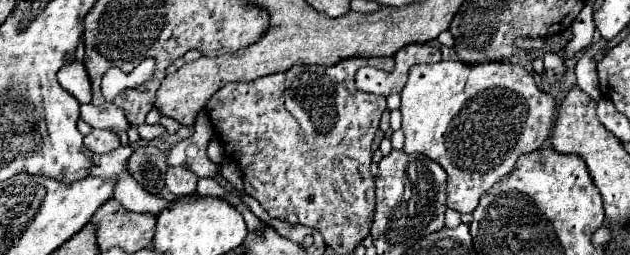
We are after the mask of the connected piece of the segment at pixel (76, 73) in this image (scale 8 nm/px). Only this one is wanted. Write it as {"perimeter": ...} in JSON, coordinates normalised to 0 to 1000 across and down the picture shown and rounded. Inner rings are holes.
{"perimeter":[[[116,243],[110,259],[103,259],[94,290],[94,329],[113,369],[119,376],[119,392],[125,408],[141,408],[144,400],[144,322],[141,298],[135,282],[135,259],[129,243]]]}

